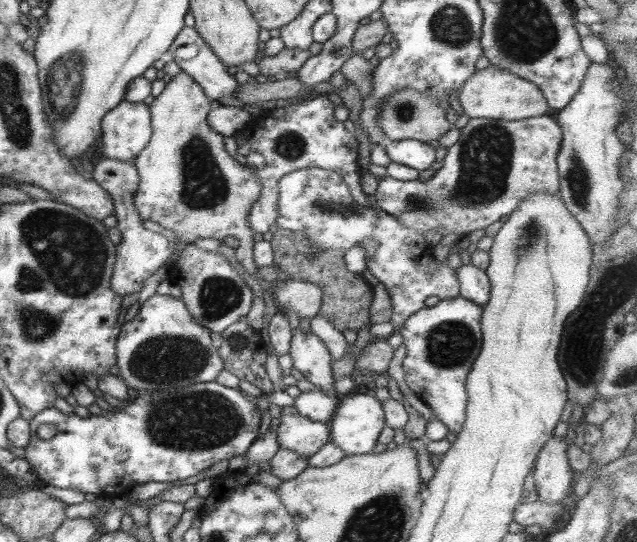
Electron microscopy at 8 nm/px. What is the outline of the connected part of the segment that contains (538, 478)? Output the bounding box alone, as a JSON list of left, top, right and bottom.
[532,436,576,504]

